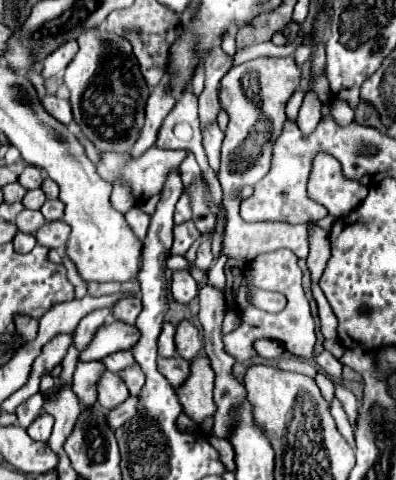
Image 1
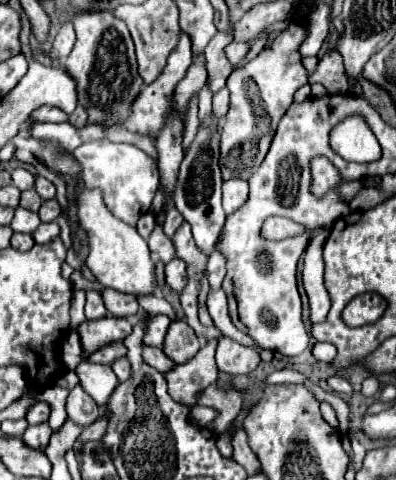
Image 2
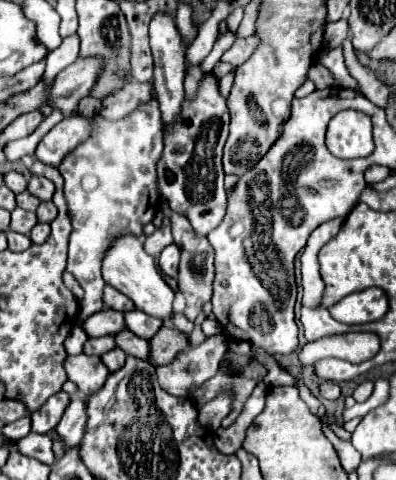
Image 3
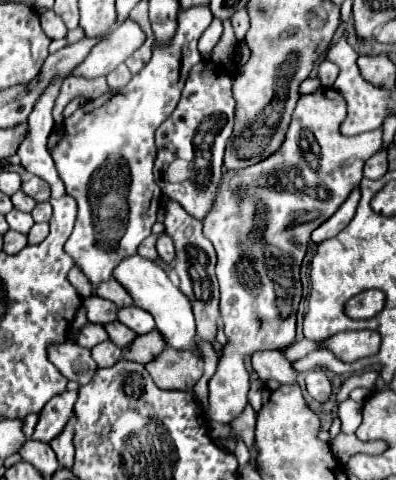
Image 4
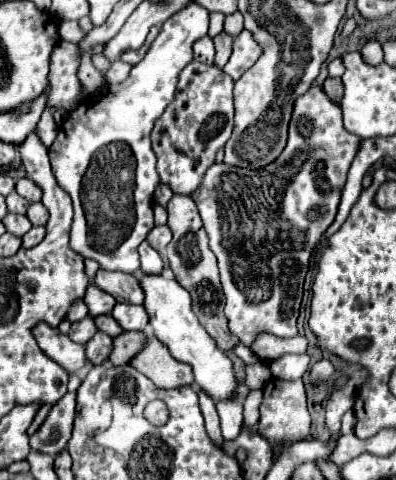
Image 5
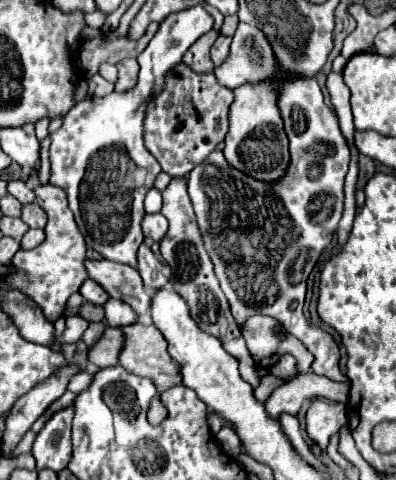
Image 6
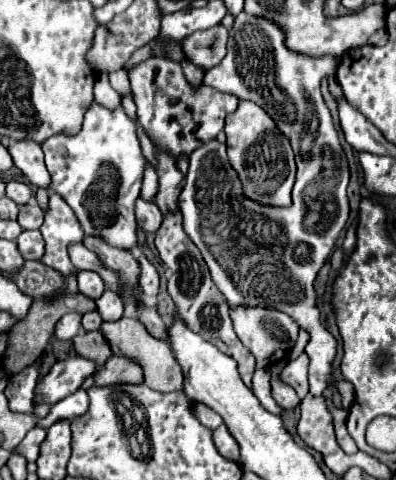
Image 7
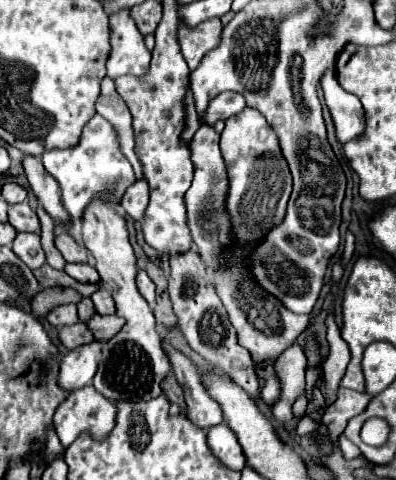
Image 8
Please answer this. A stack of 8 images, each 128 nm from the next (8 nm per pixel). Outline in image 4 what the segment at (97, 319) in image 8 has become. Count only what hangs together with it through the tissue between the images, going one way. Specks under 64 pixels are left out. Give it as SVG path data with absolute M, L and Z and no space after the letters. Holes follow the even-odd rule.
M166 348L152 364L146 364L150 376L164 390L184 390L192 392L194 384L202 378L202 358L194 352L180 352Z

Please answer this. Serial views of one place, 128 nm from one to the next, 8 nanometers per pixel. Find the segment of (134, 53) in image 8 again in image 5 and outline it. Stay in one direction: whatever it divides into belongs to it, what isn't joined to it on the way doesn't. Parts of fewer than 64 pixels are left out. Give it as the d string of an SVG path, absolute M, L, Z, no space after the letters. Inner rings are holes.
M192 62L182 70L176 98L152 130L152 148L158 158L156 170L160 182L168 184L174 194L192 196L200 188L206 170L216 162L216 152L230 138L234 126L232 88L234 80L214 64Z

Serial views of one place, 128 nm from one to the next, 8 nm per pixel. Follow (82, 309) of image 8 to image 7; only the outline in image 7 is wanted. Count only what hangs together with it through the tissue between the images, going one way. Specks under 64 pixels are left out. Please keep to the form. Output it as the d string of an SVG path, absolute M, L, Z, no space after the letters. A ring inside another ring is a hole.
M88 312L88 314L82 316L82 328L84 328L86 332L98 330L100 324L102 324L102 320L100 320L100 314L98 314L98 312Z

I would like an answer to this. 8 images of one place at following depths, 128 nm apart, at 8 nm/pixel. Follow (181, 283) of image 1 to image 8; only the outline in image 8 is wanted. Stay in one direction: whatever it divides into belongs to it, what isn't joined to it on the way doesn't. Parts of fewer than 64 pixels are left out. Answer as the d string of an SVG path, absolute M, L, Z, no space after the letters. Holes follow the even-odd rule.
M136 180L136 184L132 184L132 188L128 188L128 192L124 194L122 208L128 212L130 218L140 222L144 220L146 206L148 206L148 184L144 180Z

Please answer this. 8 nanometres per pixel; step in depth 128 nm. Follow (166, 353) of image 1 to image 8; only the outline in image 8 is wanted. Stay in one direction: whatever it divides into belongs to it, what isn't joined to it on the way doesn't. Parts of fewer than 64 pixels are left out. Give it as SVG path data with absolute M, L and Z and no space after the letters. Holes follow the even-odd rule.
M106 288L96 290L96 292L92 294L92 302L94 302L96 312L98 312L100 316L104 316L104 314L114 314L114 312L116 312L114 298L112 298L112 294L110 294Z

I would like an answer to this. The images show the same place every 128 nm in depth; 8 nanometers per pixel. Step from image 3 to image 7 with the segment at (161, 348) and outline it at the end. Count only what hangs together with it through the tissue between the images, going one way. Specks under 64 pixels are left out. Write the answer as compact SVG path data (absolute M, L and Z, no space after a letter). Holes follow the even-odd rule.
M100 330L78 334L74 340L74 348L82 358L96 362L96 366L104 366L104 362L112 356L110 344Z

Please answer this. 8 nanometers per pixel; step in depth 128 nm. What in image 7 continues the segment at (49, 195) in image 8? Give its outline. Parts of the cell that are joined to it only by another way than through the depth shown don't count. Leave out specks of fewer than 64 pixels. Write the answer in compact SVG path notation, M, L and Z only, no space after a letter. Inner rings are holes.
M18 140L8 146L8 152L14 160L14 166L38 188L48 188L48 170L44 164L44 154L40 144L32 140Z

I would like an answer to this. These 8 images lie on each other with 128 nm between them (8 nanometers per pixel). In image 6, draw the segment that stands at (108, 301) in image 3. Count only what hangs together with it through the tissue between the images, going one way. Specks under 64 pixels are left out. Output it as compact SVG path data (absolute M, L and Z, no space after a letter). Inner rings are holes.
M86 260L86 270L88 276L110 294L110 298L130 304L138 316L148 312L150 296L146 294L136 268L108 260Z

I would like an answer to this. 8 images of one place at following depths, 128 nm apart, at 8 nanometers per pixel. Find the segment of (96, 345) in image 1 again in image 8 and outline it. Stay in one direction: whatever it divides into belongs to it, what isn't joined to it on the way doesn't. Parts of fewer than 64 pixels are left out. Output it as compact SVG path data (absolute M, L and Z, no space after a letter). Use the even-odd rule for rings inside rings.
M66 264L66 272L76 278L78 282L86 282L86 284L100 284L100 276L96 272L94 266L90 264Z

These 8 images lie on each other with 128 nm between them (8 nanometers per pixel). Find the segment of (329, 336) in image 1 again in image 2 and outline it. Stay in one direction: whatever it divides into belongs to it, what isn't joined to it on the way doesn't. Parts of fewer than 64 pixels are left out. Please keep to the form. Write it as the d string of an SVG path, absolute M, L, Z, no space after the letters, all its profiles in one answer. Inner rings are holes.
M328 232L318 234L306 248L304 254L304 270L302 270L302 282L310 300L310 320L324 322L330 310L330 296L324 288L322 272L324 272L324 262L322 262L322 246L324 240L328 238Z

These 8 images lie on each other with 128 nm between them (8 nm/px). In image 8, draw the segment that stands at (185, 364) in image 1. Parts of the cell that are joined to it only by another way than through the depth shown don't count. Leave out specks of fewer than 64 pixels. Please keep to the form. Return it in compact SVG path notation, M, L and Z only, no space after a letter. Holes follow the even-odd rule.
M46 288L32 298L32 302L30 302L32 316L38 320L38 318L48 316L48 312L52 312L56 306L78 304L80 300L82 300L82 296L72 288Z

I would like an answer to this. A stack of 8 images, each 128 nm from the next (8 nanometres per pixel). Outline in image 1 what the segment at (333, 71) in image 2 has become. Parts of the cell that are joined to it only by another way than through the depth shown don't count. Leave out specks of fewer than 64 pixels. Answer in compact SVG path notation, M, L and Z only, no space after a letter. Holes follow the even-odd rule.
M310 91L305 94L297 119L297 125L303 135L309 135L315 130L321 119L321 106L322 103L314 92Z

